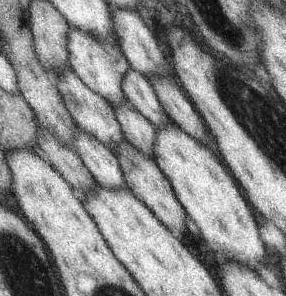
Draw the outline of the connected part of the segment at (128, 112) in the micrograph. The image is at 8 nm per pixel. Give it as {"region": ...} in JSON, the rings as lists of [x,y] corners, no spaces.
{"region":[[[128,101],[113,106],[114,114],[126,139],[143,155],[153,158],[155,126],[138,112]]]}

